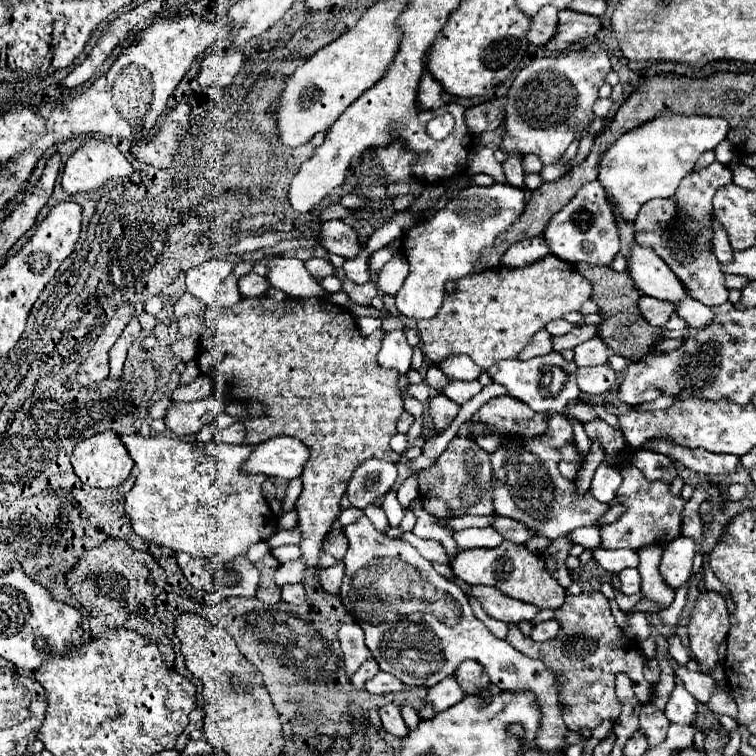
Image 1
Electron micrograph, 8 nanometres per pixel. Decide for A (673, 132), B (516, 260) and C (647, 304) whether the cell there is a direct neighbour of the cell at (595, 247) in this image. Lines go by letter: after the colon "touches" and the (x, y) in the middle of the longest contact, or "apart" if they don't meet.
A: touches (604, 191)
B: touches (547, 244)
C: apart

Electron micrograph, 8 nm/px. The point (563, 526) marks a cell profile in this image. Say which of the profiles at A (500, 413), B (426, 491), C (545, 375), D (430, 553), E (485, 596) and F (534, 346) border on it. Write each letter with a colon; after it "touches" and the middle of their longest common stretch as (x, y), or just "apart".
A: touches (523, 436)
B: touches (491, 484)
C: touches (553, 411)
D: apart
E: apart
F: apart

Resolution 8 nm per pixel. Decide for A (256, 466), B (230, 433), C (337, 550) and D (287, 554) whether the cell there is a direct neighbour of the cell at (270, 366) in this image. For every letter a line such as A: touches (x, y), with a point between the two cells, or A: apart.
A: touches (293, 438)
B: touches (244, 433)
C: touches (325, 536)
D: touches (300, 550)

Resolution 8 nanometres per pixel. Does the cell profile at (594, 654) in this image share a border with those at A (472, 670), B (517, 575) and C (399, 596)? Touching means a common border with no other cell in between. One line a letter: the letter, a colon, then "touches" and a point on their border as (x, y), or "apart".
A: apart
B: touches (563, 602)
C: touches (549, 670)

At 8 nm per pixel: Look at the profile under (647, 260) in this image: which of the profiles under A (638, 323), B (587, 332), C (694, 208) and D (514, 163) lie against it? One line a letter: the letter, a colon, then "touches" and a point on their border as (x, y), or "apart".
A: touches (633, 282)
B: apart
C: touches (665, 264)
D: apart

